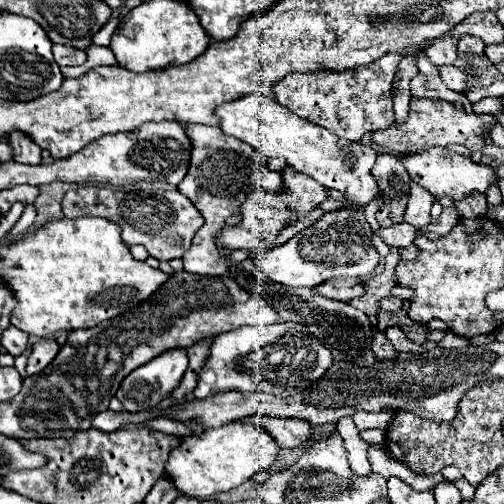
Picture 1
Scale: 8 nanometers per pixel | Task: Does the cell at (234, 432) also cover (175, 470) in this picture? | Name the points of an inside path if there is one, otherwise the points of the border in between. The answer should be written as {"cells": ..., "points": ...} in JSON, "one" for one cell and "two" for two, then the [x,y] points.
{"cells":"one","points":[[199,454],[190,460]]}

